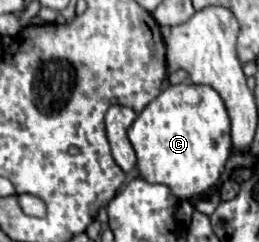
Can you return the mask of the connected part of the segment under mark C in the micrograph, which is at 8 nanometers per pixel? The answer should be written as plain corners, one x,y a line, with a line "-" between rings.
168,85
152,99
128,129
138,157
138,171
146,181
164,183
178,199
190,199
214,187
230,157
230,119
220,95
208,85

